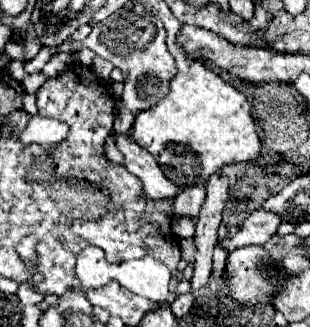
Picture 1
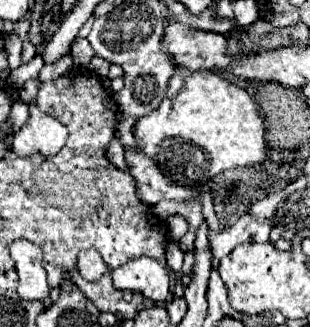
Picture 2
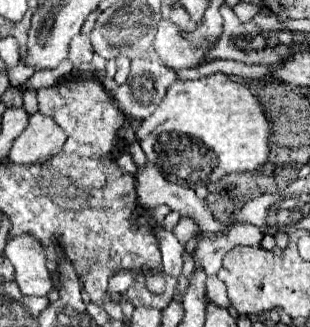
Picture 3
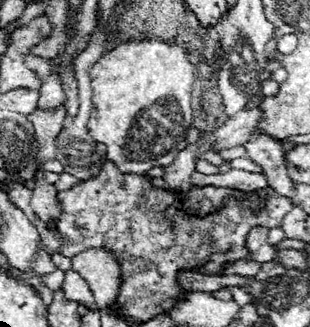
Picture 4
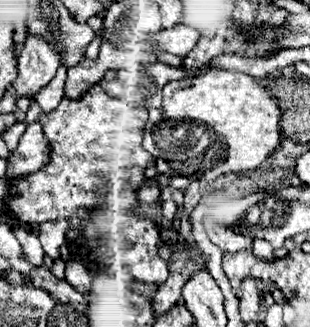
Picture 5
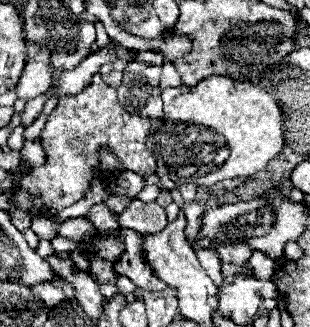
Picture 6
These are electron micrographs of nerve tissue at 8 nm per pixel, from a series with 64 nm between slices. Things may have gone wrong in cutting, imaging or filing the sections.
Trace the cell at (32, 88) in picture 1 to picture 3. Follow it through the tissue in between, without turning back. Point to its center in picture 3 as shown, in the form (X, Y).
(30, 102)

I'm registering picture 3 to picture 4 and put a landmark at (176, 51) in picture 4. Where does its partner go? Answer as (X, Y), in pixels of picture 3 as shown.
(268, 148)

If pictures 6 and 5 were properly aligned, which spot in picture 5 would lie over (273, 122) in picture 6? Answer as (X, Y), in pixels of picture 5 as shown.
(274, 117)

